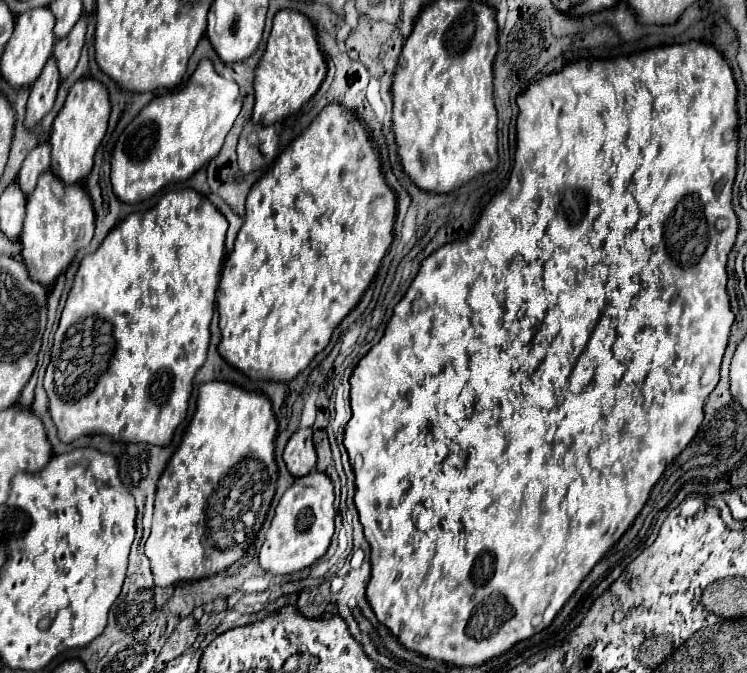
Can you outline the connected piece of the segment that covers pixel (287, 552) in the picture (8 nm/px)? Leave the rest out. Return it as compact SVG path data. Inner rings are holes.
M313 470L297 478L277 504L271 528L259 552L261 566L273 574L291 574L319 560L327 552L333 536L333 500L333 482L325 474Z

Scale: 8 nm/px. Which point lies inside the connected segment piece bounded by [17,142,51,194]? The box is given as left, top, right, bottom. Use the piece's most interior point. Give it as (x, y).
(39, 158)

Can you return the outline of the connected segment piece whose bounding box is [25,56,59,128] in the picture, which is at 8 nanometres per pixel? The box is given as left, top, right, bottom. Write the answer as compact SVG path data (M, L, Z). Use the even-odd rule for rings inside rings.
M51 56L47 60L47 64L41 70L41 76L33 82L31 86L31 94L29 94L29 102L27 102L27 116L25 116L25 126L35 126L45 114L49 114L49 110L55 104L55 96L57 96L57 88L59 88L59 70L57 70L57 62Z

